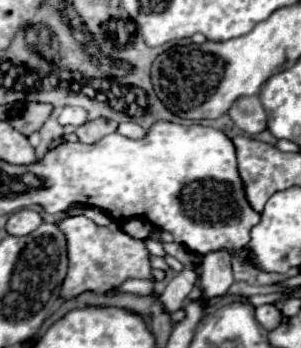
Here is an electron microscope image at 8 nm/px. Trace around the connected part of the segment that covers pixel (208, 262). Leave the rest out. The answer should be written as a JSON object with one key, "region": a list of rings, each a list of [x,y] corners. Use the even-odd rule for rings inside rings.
{"region":[[[226,251],[204,255],[200,265],[200,287],[204,291],[204,299],[226,295],[232,283],[234,283],[234,277],[232,277],[230,255]]]}

